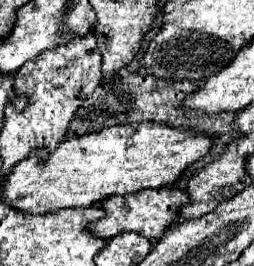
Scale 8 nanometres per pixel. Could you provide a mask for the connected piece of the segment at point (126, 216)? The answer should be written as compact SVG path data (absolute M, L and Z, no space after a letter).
M165 186L165 188L149 188L149 190L141 190L141 192L133 192L133 194L113 194L109 198L105 198L105 202L99 202L99 208L105 210L105 216L97 222L91 222L87 226L87 230L99 238L111 238L119 232L137 232L149 240L157 240L161 238L163 230L173 222L173 214L177 214L177 210L189 202L185 198L183 190Z

